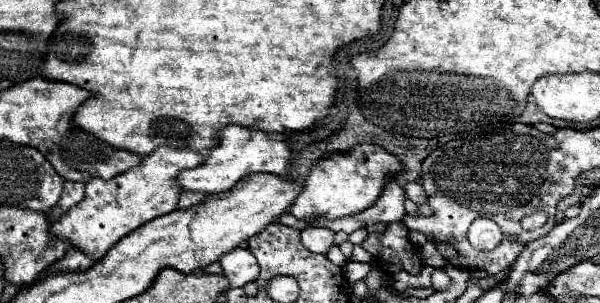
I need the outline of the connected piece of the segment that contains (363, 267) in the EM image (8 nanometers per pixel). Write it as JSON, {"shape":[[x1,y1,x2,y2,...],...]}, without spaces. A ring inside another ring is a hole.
{"shape":[[349,260,347,264,345,264,345,278,347,278,347,282,349,284,353,284,353,282,357,282,357,280,361,280,361,278,365,278,367,274,369,274,369,270,373,270,375,266,371,264,371,262,353,262,353,260]]}

